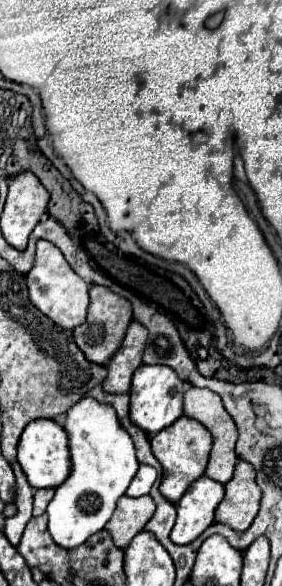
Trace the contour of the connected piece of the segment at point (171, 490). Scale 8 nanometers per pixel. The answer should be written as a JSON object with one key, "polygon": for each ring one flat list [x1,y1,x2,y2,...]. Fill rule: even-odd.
{"polygon":[[182,416,182,418,178,418,178,422,174,422,174,426,168,426,166,430,154,434,150,438,150,444,152,444,152,454,156,456,156,460,164,468,160,492,170,502,178,502,182,498,182,494,188,490,188,486,194,480,198,480,206,470,208,454,210,454,210,448,212,448,210,434,200,422]]}

